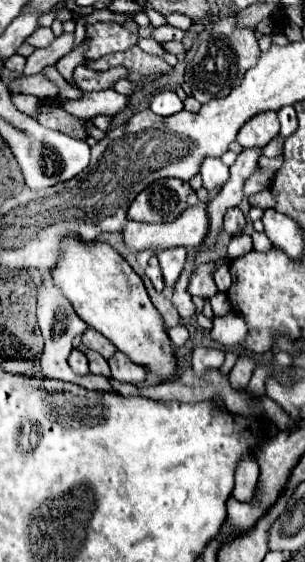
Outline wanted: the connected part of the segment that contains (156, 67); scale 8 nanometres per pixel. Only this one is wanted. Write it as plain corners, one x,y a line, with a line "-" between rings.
132,47
124,53
112,53
112,55
100,57
98,61
88,63
88,67
96,69
96,71
106,71
106,69
116,67
116,65
124,65
132,71
130,81
140,81
146,75
166,75
172,71
172,67
166,61
162,61
156,55
148,55
138,47

